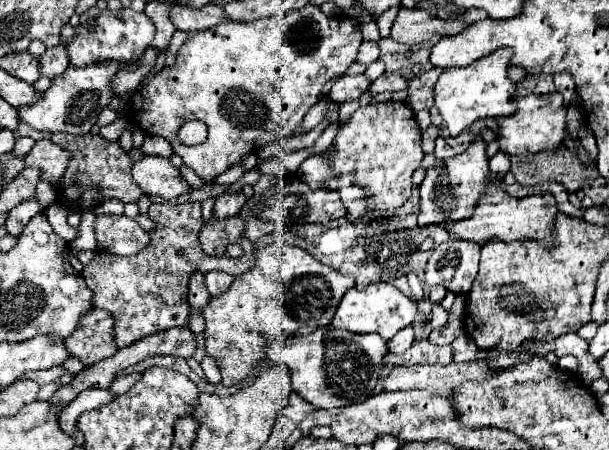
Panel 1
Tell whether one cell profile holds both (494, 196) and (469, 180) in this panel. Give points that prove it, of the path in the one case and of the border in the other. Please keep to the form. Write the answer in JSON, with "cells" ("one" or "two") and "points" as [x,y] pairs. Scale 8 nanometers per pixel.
{"cells":"two","points":[[443,226],[471,217],[480,196],[485,192],[487,181],[493,177]]}

